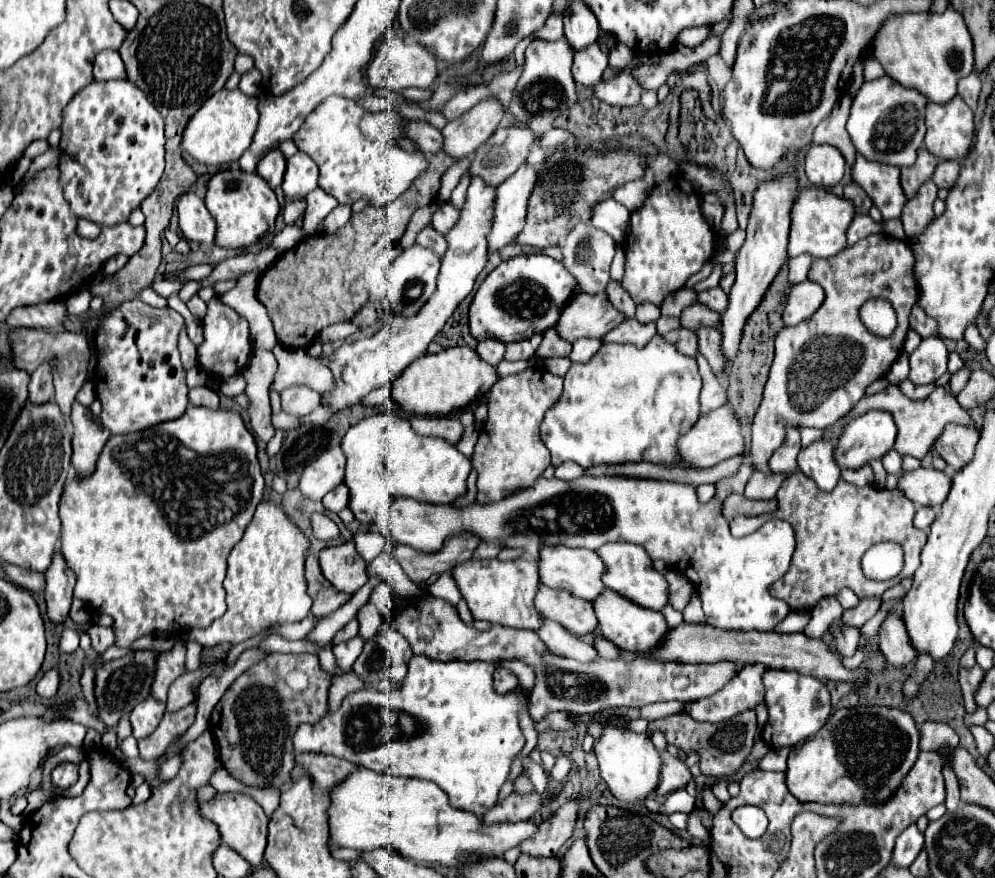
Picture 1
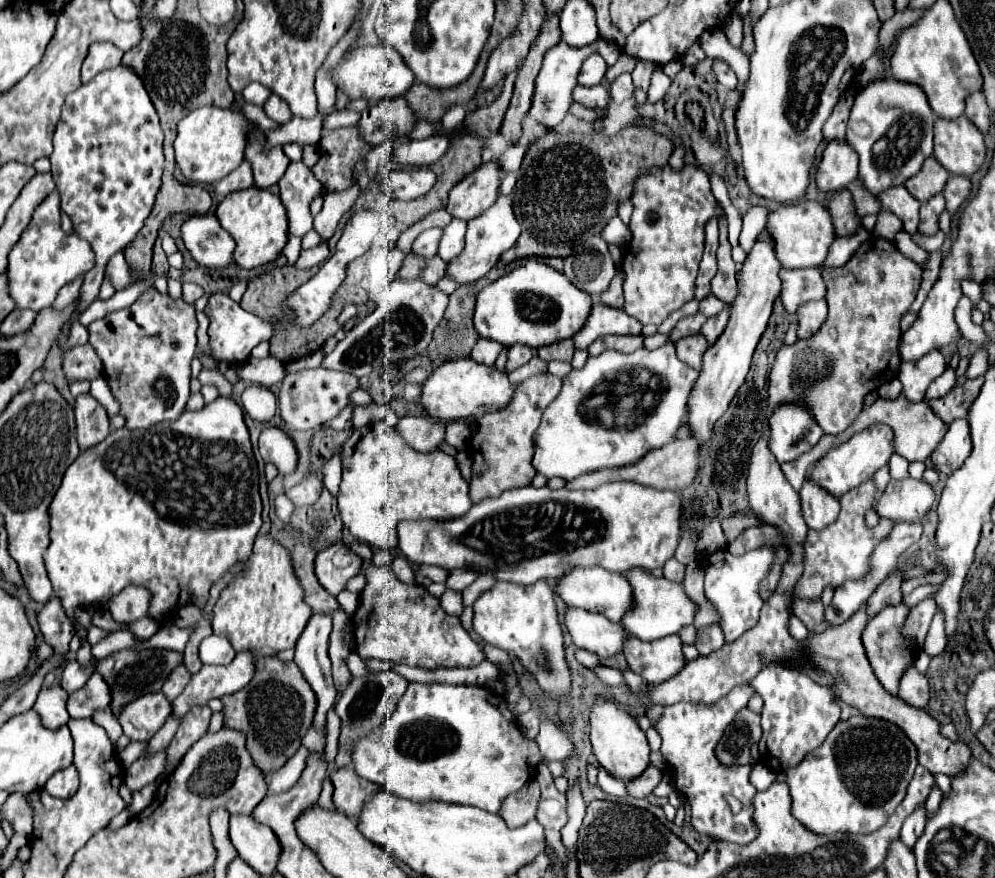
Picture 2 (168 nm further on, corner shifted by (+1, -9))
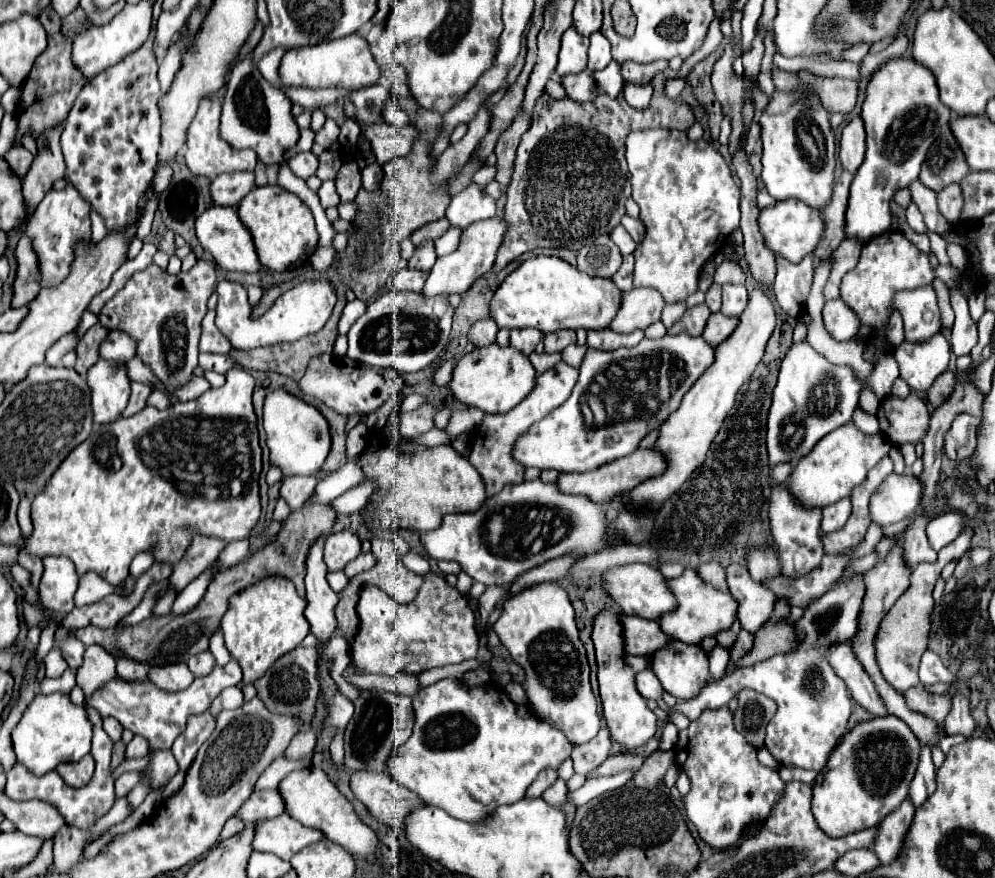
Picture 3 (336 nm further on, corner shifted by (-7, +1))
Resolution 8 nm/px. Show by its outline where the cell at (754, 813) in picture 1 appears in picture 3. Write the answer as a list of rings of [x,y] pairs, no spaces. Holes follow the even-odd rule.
[[[724,706],[720,710],[706,710],[698,720],[690,722],[688,730],[678,734],[676,764],[690,776],[690,792],[682,796],[686,816],[698,838],[714,852],[736,848],[748,826],[762,824],[770,816],[770,808],[778,804],[786,782],[764,768],[756,758],[756,748],[746,744],[744,736],[736,732],[732,714]]]

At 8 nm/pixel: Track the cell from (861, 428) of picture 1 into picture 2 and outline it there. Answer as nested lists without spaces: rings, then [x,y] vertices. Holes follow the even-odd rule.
[[[876,424],[870,426],[858,434],[854,434],[848,442],[844,442],[842,446],[830,450],[812,470],[810,480],[816,482],[818,486],[826,488],[830,494],[834,496],[842,496],[844,492],[860,486],[862,482],[870,480],[874,476],[876,470],[880,470],[882,466],[888,464],[888,458],[894,454],[894,436],[892,430],[888,426]]]

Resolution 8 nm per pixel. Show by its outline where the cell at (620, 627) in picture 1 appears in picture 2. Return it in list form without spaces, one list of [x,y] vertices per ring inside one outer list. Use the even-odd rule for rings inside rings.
[[[628,634],[622,654],[626,656],[628,666],[652,684],[672,678],[684,666],[682,640],[676,634],[654,642],[642,642]]]

